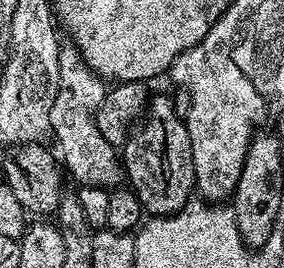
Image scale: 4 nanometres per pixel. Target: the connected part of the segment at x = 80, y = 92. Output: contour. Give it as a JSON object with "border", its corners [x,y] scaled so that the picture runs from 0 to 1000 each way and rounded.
{"border":[[[254,168],[208,179],[204,239],[211,302],[176,425],[176,470],[187,515],[204,526],[201,560],[215,604],[236,649],[271,672],[271,687],[398,701],[419,687],[419,668],[430,668],[426,597],[405,545],[352,507],[335,459],[338,422],[349,418],[352,384],[380,336],[377,321],[359,287],[342,284],[292,228],[278,183]]]}

